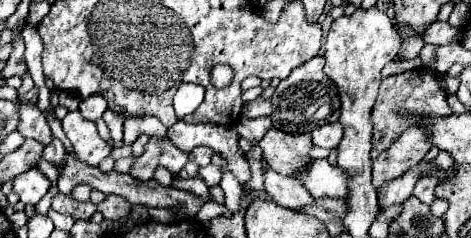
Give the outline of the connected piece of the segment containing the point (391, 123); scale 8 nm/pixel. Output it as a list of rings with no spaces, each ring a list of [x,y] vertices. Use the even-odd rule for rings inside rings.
[[[412,69],[402,75],[394,75],[382,81],[380,85],[380,95],[376,99],[376,105],[372,109],[372,123],[374,123],[374,137],[372,137],[372,157],[382,153],[400,137],[404,129],[408,129],[408,121],[404,121],[398,111],[400,109],[410,109],[410,111],[420,111],[420,113],[432,113],[432,115],[452,115],[452,109],[446,103],[446,95],[440,89],[440,83],[434,73],[426,69]]]

